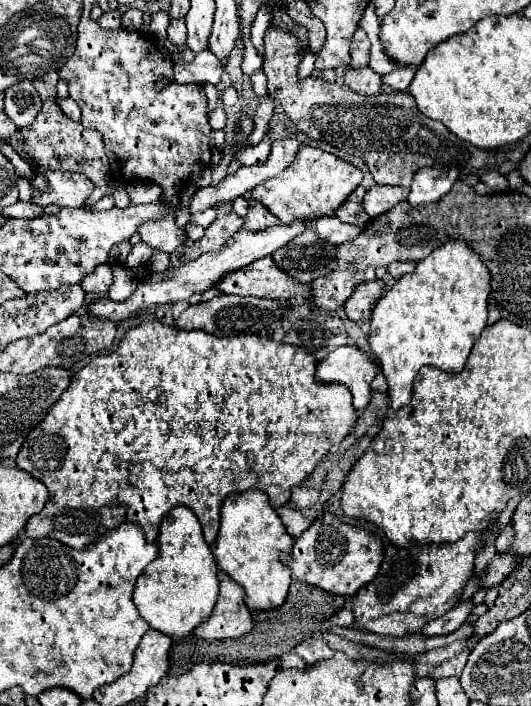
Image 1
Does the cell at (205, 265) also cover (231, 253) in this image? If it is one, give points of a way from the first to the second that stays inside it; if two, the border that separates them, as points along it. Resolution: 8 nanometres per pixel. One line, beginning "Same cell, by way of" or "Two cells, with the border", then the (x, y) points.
Same cell, by way of (218, 261)

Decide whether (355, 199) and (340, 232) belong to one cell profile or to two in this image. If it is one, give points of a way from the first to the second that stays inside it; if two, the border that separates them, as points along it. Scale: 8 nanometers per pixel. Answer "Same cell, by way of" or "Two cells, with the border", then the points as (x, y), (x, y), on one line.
Two cells, with the border (335, 215), (336, 218), (339, 218), (342, 222), (354, 226), (359, 226), (363, 229)

